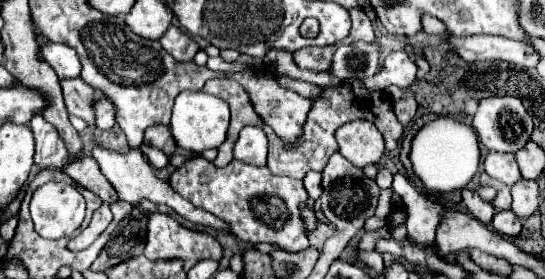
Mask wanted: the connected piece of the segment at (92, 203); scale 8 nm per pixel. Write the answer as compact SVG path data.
M80 188L80 194L86 198L86 218L84 218L84 220L90 220L90 218L92 218L92 212L94 212L98 206L102 206L102 200L100 200L96 194L92 194L90 190L86 190L86 188Z

